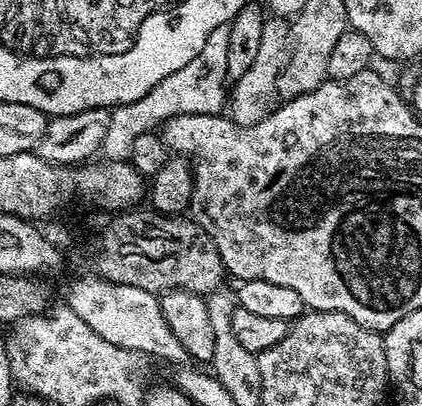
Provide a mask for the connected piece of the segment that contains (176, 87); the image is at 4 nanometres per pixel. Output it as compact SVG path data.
M228 23L216 27L208 35L204 47L200 47L200 55L180 71L160 79L148 95L136 99L127 105L113 106L110 122L108 123L108 135L104 135L100 153L106 159L122 159L130 152L132 139L138 133L146 133L155 127L161 126L170 117L180 115L215 115L223 112L228 101L228 85L226 82L226 64L228 63L228 43L229 43Z

